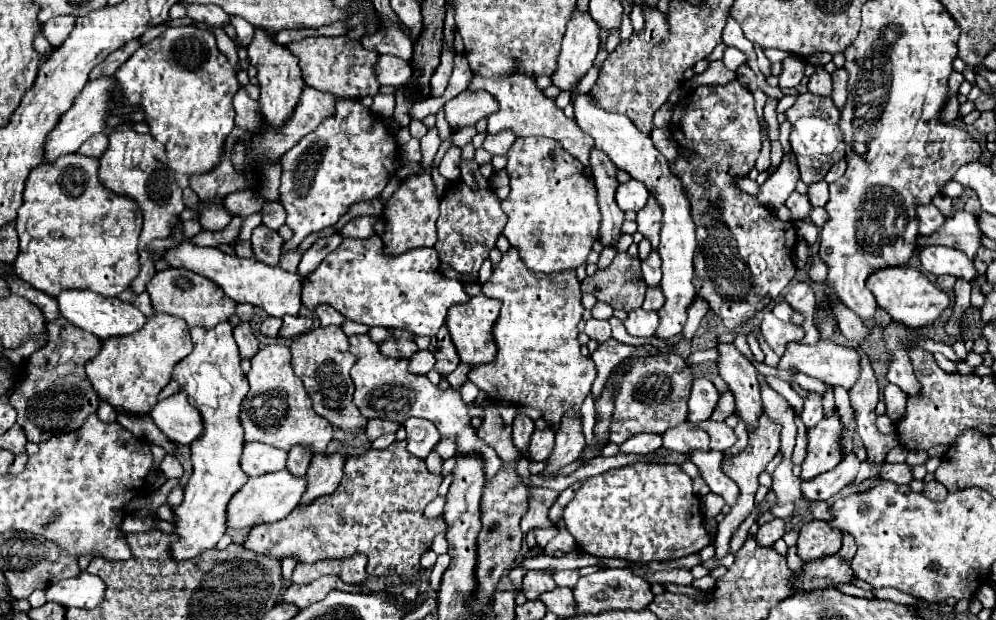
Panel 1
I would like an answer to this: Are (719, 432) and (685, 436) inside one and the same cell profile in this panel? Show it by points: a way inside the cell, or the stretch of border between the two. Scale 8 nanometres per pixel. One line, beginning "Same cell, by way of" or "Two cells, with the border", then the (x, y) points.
Two cells, with the border (695, 426), (703, 428), (703, 431), (707, 432), (707, 435), (710, 437), (709, 447), (711, 449)

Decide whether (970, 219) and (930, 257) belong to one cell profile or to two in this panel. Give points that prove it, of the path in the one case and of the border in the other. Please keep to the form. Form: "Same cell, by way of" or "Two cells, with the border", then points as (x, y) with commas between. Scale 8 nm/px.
Two cells, with the border (917, 252), (930, 246), (947, 246), (948, 248), (955, 248), (964, 252), (970, 260), (974, 261)

